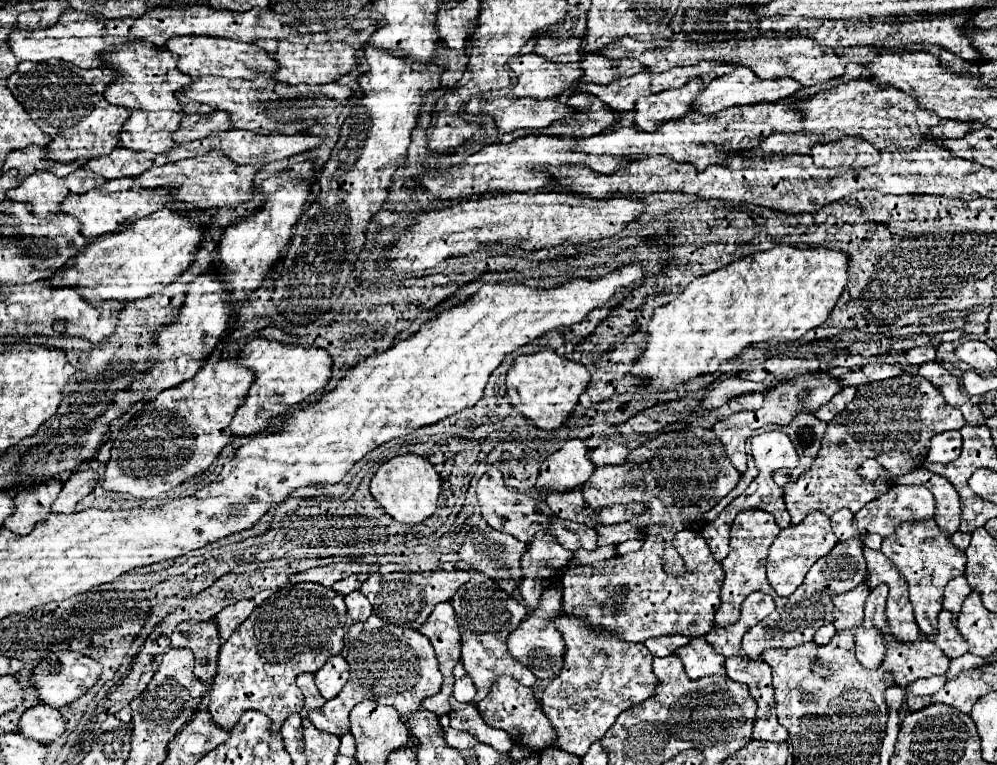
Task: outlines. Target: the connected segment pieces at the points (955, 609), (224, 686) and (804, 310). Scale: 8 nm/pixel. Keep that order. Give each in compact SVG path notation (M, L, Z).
M964 577L952 579L952 581L946 585L946 589L944 589L944 603L942 603L942 607L944 607L946 611L958 615L964 597L966 597L970 591L972 591L972 589L970 589L970 585L966 583Z
M296 583L290 587L282 587L280 591L266 597L252 611L252 615L234 631L234 635L220 647L218 673L212 679L210 703L208 703L212 719L220 727L230 731L234 723L238 723L242 711L258 709L272 719L272 729L280 729L282 719L286 719L286 715L300 713L302 709L302 691L296 685L296 675L304 671L308 673L318 671L330 655L342 651L346 621L348 615L346 615L344 597L320 583Z
M776 245L774 249L768 249L768 251L760 251L760 253L752 253L752 255L746 255L738 261L732 261L730 265L722 267L722 269L716 269L708 275L702 275L698 279L694 279L678 299L674 299L672 303L668 305L662 305L654 311L654 317L650 321L650 327L648 327L648 343L646 343L646 351L644 355L638 359L638 363L634 365L632 369L632 375L638 375L638 377L646 377L650 381L650 385L654 385L656 389L674 389L678 383L684 383L696 375L702 375L702 373L716 373L720 369L720 363L726 361L726 359L732 359L736 357L744 347L752 345L752 343L760 343L760 341L770 341L770 339L788 339L788 341L796 341L800 339L806 331L822 325L828 315L832 313L832 309L836 307L836 301L838 297L842 295L844 287L848 283L848 255L842 253L842 251L832 251L832 249L826 249L826 247L808 247L808 249L798 249L798 247L792 247L792 245Z

